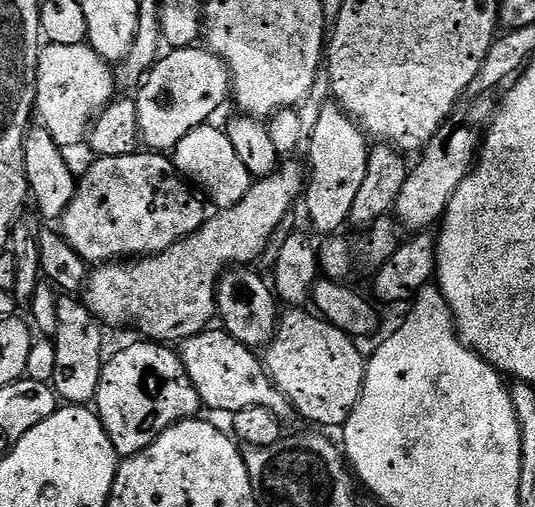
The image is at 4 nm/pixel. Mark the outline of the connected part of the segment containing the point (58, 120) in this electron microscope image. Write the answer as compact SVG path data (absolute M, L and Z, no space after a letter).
M87 42L78 45L54 45L48 43L41 46L36 56L36 106L35 118L39 126L54 137L54 141L62 149L76 147L85 142L88 129L93 119L113 102L112 83L113 68L105 62L96 50Z

